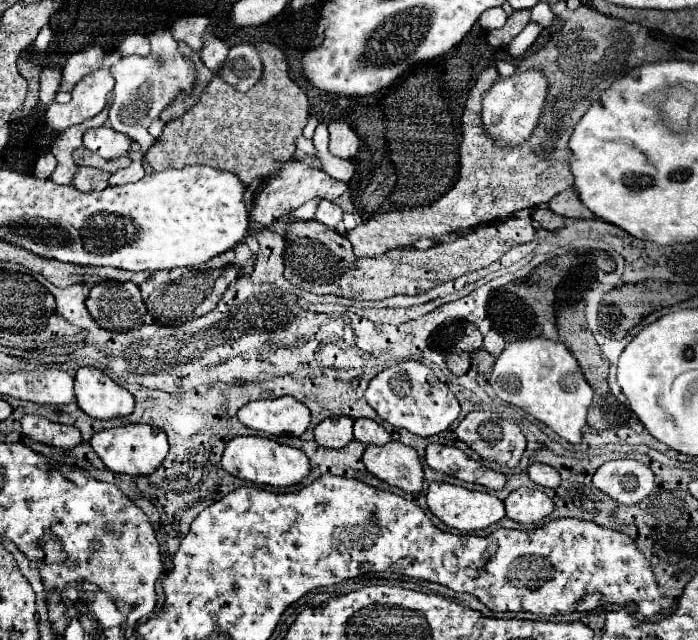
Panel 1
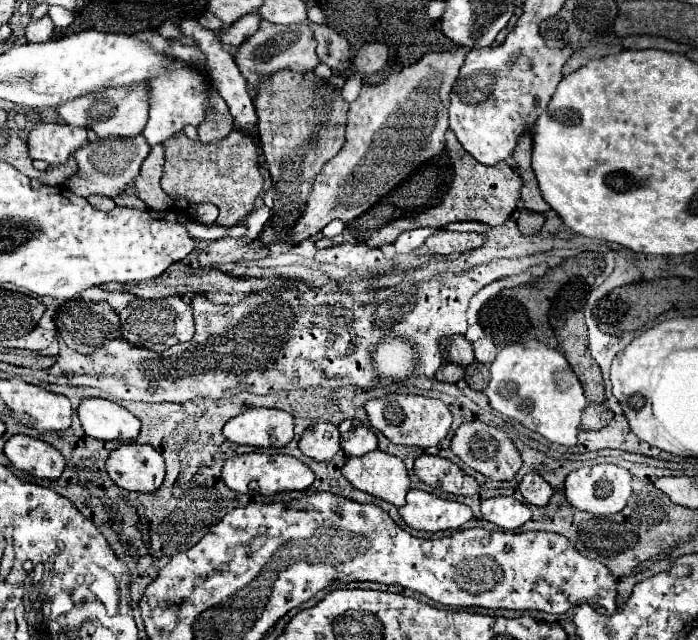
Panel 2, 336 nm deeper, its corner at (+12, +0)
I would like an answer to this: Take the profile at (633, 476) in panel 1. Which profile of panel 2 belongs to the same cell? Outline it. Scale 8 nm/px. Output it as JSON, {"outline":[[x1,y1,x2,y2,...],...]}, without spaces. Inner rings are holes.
{"outline":[[616,464,584,466,584,468,568,474,564,490,566,490,566,498,572,506,598,514,598,516,610,516,610,514,620,512,626,506,626,500,632,494,632,474]]}

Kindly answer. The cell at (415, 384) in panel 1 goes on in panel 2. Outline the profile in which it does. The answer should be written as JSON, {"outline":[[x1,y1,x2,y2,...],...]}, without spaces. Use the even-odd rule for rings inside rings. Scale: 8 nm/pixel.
{"outline":[[392,392,382,398,368,400,364,404,364,410,368,414,370,424,376,430,380,430,390,442,404,444,404,446,420,446,420,448,438,446,438,442,446,438,452,424,452,414,442,400,412,396,412,394,402,394,402,392]]}

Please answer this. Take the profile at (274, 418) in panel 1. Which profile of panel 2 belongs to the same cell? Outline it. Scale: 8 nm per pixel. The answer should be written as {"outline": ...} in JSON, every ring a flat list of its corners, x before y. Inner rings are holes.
{"outline":[[248,408,224,424,224,436,234,444,280,448,294,436,294,418,278,408]]}

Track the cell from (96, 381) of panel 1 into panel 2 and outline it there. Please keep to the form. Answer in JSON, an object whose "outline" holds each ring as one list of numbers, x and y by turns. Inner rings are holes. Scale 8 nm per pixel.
{"outline":[[82,398,78,418,88,436,98,440,134,440,140,420,126,408,104,398]]}

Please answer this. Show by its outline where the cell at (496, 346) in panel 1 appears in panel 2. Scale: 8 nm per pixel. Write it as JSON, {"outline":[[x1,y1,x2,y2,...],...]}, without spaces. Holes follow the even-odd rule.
{"outline":[[480,338,472,346,474,346,474,354,476,354,478,362,490,364,496,358,496,346,494,346,494,342,490,338]]}

